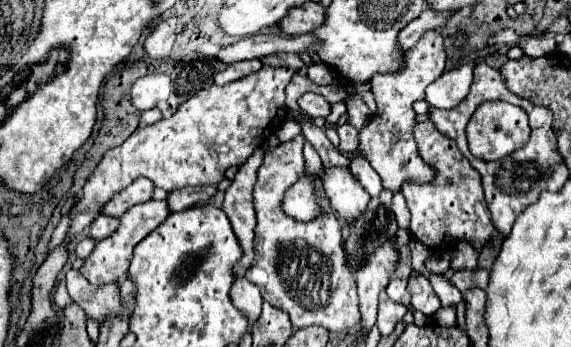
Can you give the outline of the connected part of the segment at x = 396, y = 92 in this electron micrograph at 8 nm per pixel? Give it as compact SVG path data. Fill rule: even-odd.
M428 30L408 52L406 52L406 68L398 74L378 74L370 80L378 110L372 120L360 130L360 150L364 158L374 166L380 174L384 188L398 192L406 180L414 182L430 182L434 170L426 166L420 156L412 136L412 128L416 126L416 112L412 104L416 100L424 100L424 90L428 84L438 80L446 66L446 50L444 38L436 30Z

